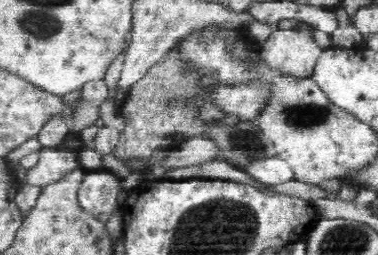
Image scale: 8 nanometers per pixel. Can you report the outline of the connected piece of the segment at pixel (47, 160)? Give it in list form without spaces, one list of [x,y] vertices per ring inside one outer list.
[[[41,148],[39,161],[27,170],[26,185],[43,188],[63,179],[67,173],[79,168],[76,150],[64,148]]]

